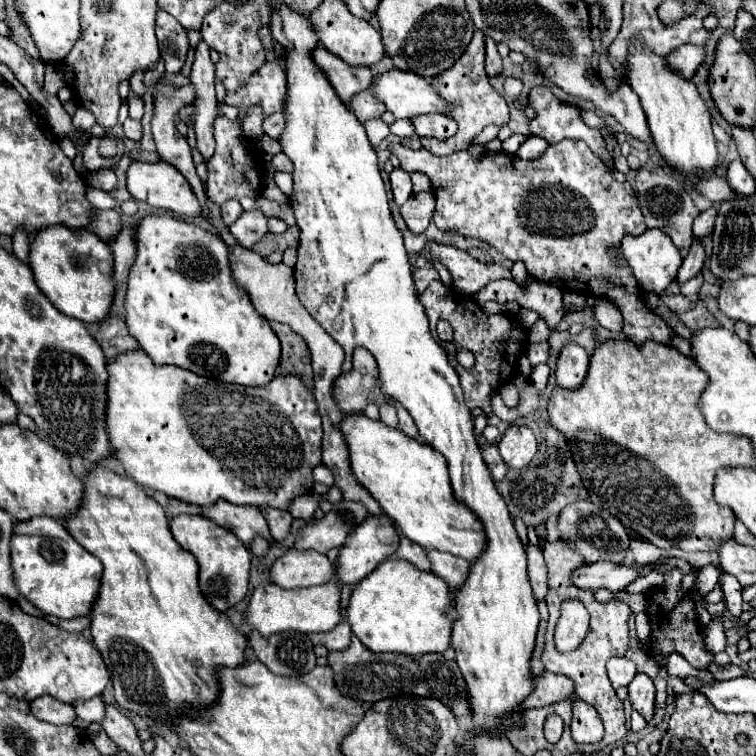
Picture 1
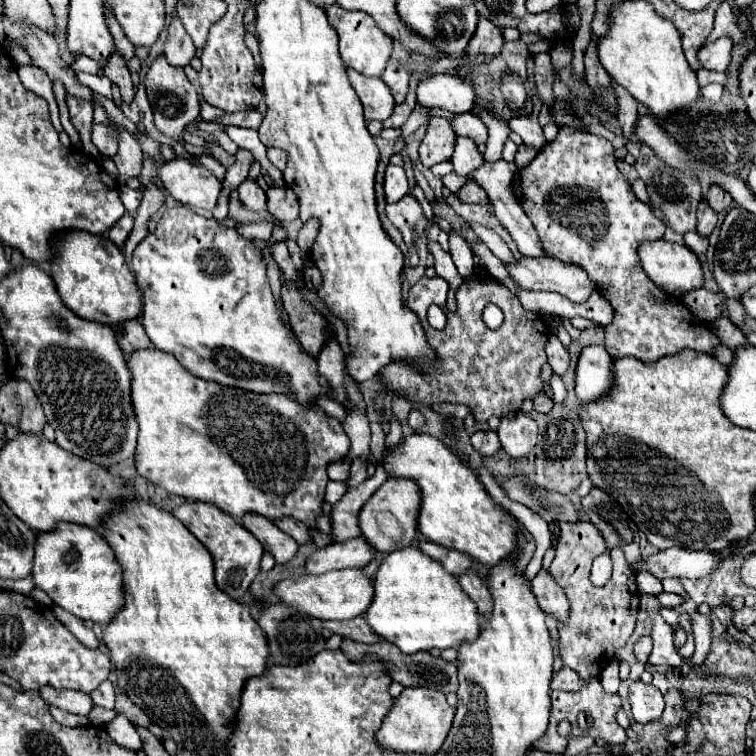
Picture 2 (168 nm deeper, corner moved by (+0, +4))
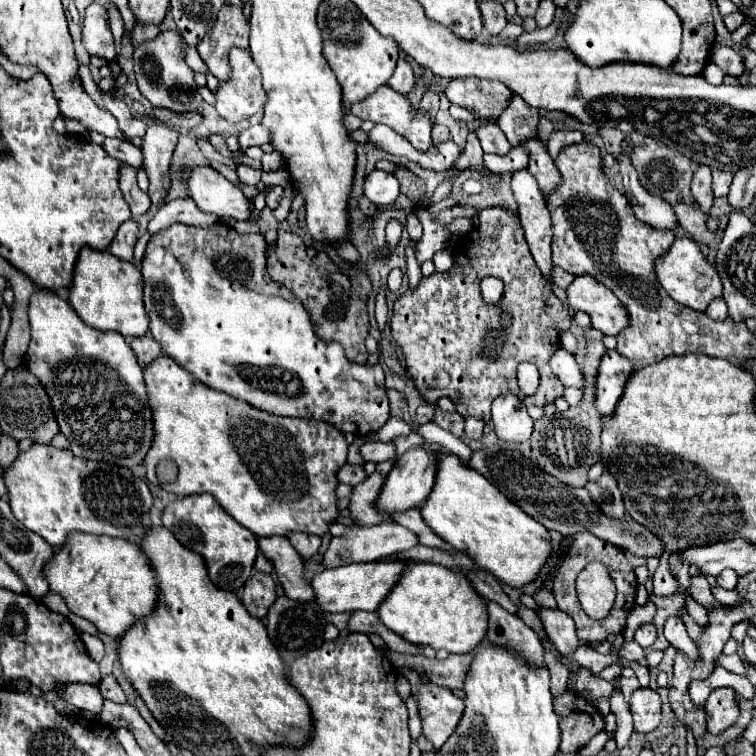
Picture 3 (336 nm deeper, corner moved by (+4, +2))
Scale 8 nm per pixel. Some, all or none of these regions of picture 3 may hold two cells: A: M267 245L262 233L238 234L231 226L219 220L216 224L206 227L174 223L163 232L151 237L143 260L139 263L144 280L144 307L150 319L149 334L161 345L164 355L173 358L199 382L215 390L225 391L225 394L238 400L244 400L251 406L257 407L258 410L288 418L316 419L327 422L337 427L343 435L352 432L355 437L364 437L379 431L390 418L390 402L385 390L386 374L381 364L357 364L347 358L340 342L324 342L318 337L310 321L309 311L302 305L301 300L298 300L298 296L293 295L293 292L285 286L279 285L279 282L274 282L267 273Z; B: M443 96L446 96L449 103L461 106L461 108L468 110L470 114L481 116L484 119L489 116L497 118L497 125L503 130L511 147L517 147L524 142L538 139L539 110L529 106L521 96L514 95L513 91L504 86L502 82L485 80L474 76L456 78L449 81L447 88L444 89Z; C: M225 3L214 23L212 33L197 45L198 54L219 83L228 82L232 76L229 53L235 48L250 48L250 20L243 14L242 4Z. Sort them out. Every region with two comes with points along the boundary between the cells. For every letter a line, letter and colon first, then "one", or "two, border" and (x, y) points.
A: one
B: two, border (513, 94), (507, 106), (499, 118)
C: one

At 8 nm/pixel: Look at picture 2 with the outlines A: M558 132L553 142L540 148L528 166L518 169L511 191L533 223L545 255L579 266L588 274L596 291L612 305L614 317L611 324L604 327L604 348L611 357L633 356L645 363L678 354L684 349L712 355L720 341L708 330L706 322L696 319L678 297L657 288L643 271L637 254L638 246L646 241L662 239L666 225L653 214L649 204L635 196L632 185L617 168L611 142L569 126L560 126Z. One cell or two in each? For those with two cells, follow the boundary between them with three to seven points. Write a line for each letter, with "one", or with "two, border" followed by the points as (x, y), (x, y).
A: one

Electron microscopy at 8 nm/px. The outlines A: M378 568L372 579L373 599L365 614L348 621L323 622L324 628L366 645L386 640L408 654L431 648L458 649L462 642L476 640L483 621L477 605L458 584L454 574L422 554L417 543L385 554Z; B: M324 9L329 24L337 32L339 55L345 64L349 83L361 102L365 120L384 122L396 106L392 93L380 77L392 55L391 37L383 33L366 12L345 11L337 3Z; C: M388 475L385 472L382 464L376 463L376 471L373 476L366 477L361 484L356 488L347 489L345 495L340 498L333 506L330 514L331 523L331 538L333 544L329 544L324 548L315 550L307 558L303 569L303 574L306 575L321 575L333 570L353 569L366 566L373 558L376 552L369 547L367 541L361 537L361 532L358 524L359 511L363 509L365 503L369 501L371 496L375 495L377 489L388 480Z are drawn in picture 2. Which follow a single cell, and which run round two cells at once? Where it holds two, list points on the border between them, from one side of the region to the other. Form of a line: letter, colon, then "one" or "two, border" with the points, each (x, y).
A: two, border (362, 616), (371, 630), (382, 639)
B: two, border (346, 67), (352, 67), (364, 75), (379, 77)
C: two, border (360, 537), (352, 537), (333, 543)

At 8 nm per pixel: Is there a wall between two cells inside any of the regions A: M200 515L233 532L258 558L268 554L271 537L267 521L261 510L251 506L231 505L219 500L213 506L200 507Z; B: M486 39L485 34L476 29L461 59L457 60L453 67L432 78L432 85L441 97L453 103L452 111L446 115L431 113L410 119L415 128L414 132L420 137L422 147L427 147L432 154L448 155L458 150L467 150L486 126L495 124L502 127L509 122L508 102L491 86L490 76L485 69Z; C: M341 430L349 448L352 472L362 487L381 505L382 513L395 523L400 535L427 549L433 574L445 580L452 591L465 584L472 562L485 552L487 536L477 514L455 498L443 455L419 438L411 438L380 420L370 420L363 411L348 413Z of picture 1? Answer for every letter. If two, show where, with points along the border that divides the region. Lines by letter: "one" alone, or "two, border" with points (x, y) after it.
A: two, border (270, 542), (257, 536), (249, 544), (249, 547)
B: two, border (446, 115), (456, 121), (457, 131), (454, 135), (445, 139), (420, 137)
C: two, border (427, 549), (435, 548), (441, 551), (448, 551), (467, 559), (471, 563)

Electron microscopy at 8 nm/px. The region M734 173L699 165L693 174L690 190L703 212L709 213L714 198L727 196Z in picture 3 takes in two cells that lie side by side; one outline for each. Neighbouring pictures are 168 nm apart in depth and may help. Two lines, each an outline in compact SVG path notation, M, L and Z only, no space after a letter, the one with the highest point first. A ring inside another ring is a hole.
M704 164L699 165L693 174L690 190L695 201L700 203L703 212L709 213L713 206L714 192L712 190L712 169Z
M712 169L712 190L714 198L727 196L733 181L734 173L721 169Z

